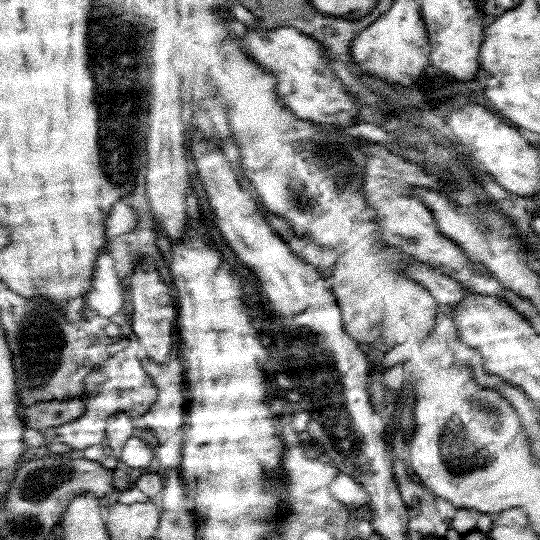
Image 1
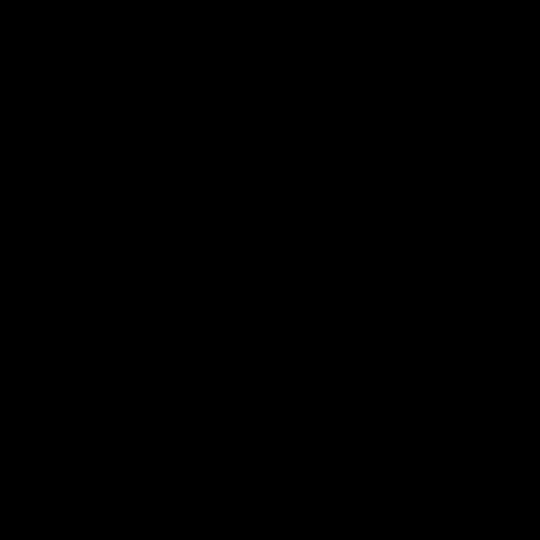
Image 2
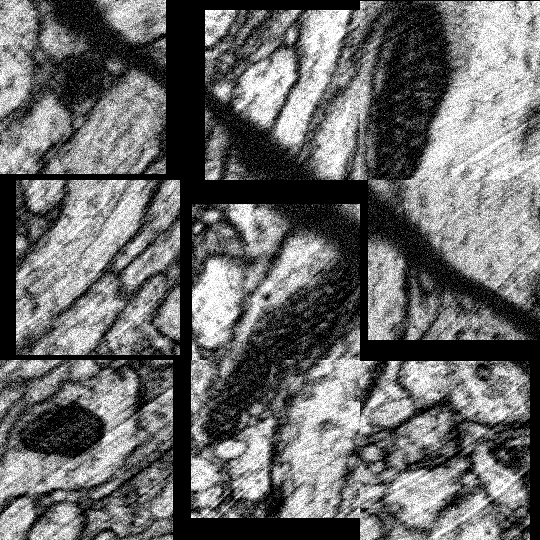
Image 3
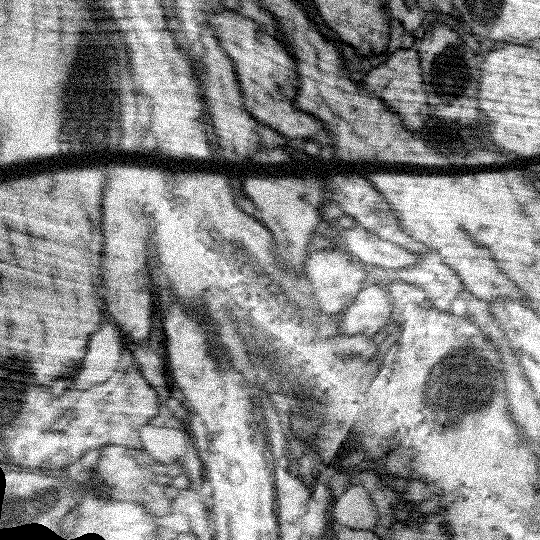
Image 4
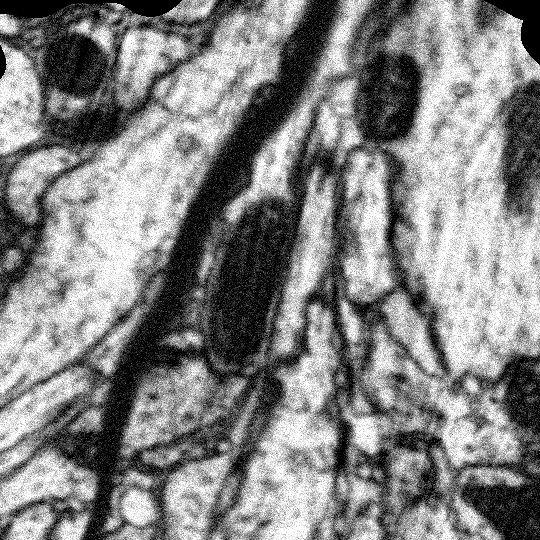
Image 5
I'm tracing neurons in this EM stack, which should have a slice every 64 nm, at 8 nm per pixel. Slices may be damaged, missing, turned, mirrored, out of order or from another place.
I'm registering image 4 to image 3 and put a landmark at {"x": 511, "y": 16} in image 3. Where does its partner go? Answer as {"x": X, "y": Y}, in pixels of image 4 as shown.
{"x": 10, "y": 22}

